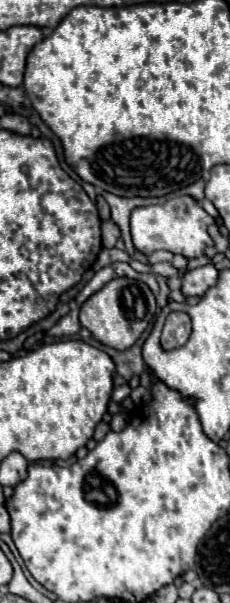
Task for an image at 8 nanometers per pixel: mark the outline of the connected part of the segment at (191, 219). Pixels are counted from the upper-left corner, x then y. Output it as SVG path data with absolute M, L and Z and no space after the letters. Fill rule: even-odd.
M174 197L168 199L164 205L138 207L136 211L132 211L130 217L132 239L138 251L150 255L156 249L168 249L172 253L182 253L188 259L200 257L204 249L212 245L212 237L206 231L210 223L214 223L214 219L192 197Z

